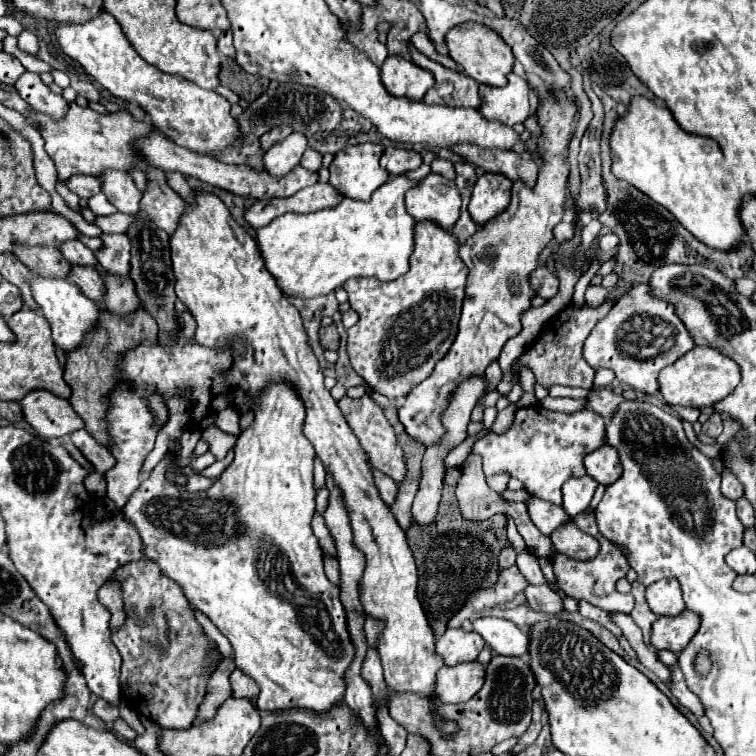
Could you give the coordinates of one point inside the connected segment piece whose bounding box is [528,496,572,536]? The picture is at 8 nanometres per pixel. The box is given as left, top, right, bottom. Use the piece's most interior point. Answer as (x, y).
(547, 517)

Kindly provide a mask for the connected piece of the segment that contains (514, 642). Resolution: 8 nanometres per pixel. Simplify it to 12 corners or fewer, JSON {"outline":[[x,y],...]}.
{"outline":[[478,618],[478,632],[492,652],[528,654],[530,638],[504,618]]}

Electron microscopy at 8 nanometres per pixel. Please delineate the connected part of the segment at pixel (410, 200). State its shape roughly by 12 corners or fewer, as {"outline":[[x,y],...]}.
{"outline":[[428,174],[406,194],[414,220],[448,230],[460,218],[452,180]]}

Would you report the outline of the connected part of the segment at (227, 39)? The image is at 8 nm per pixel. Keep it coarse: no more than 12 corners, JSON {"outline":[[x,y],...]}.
{"outline":[[230,30],[218,38],[218,52],[234,58]]}

